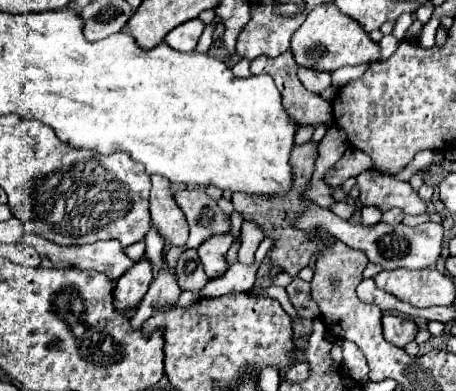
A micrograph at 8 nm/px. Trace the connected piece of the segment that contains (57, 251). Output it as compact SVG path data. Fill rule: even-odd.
M26 234L24 240L54 264L70 264L72 268L80 270L96 270L106 274L112 282L116 282L126 270L134 266L134 262L124 254L124 248L118 240L84 246L58 246L36 234Z

